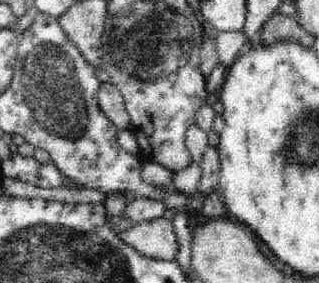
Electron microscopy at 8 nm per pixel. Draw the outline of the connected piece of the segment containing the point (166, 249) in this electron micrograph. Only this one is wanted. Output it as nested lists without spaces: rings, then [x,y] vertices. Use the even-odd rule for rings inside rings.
[[[163,216],[137,223],[118,238],[149,259],[176,259],[179,251],[175,224]]]

